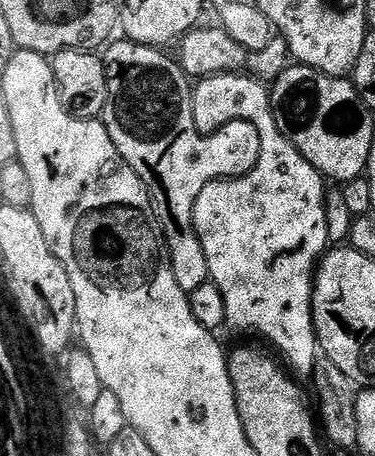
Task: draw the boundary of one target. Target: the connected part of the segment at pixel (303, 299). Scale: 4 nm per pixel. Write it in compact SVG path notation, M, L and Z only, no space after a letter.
M202 79L193 86L196 127L201 133L207 134L215 133L217 129L233 121L252 123L252 127L260 131L260 159L245 175L234 175L229 179L208 183L196 199L196 235L200 239L200 247L204 247L204 259L208 259L210 281L219 291L189 293L192 315L196 315L198 322L211 331L218 331L218 328L227 321L234 329L247 329L250 333L259 333L264 340L271 341L282 352L281 360L295 374L313 374L314 362L320 357L318 336L312 319L314 274L319 261L322 260L322 254L327 252L330 245L326 222L327 182L322 174L316 171L316 167L312 167L312 163L308 163L308 159L304 159L304 155L300 155L300 151L296 151L296 147L292 147L292 143L280 131L272 111L270 90L265 84L214 84L218 83Z

